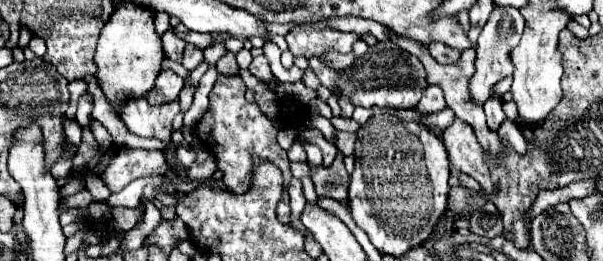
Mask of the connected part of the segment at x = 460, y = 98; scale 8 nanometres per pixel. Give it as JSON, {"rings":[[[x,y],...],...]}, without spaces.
{"rings":[[[390,33],[388,39],[394,41],[400,49],[404,49],[404,51],[408,51],[408,53],[412,53],[412,55],[416,55],[416,57],[420,59],[420,63],[422,63],[424,69],[426,69],[426,83],[428,83],[428,85],[438,85],[438,87],[444,91],[446,103],[448,103],[448,107],[454,111],[454,115],[458,115],[460,119],[464,119],[466,123],[472,125],[472,129],[474,129],[474,133],[476,133],[476,137],[478,137],[478,143],[480,143],[486,151],[490,151],[494,157],[500,157],[500,155],[502,155],[502,143],[500,143],[498,133],[494,133],[494,131],[488,129],[482,107],[478,107],[478,103],[470,103],[468,81],[470,81],[470,75],[474,75],[474,55],[476,55],[476,51],[468,49],[466,53],[462,53],[462,57],[458,59],[458,63],[454,63],[454,65],[440,65],[440,63],[434,63],[434,59],[428,55],[426,47],[422,47],[420,43],[412,41],[412,39],[408,39],[408,37],[396,35],[396,33]]]}

